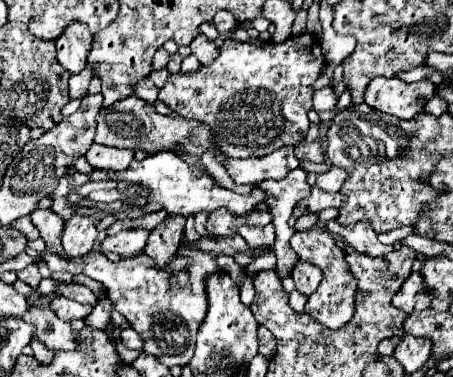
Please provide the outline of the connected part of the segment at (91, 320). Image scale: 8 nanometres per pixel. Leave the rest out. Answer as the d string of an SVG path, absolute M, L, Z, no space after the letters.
M108 297L102 299L102 301L98 301L98 303L94 305L94 311L92 311L90 317L86 319L86 325L90 325L92 329L104 331L104 329L108 327L108 323L110 323L110 309L112 309L112 307L114 307L114 305L112 305L112 301L108 301Z

